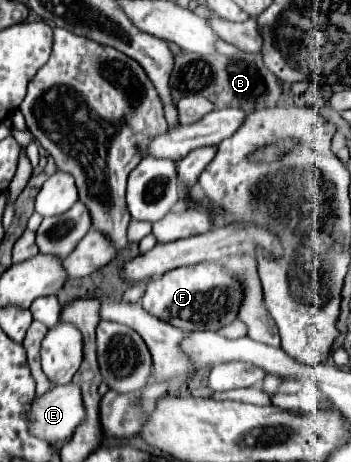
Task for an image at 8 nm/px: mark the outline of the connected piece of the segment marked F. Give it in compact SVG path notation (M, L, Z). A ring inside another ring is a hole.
M198 263L188 267L178 267L168 271L166 275L152 277L146 285L146 291L142 295L142 309L150 315L182 329L182 331L218 331L220 327L232 323L236 319L236 309L240 307L242 299L242 287L240 283L218 263Z

